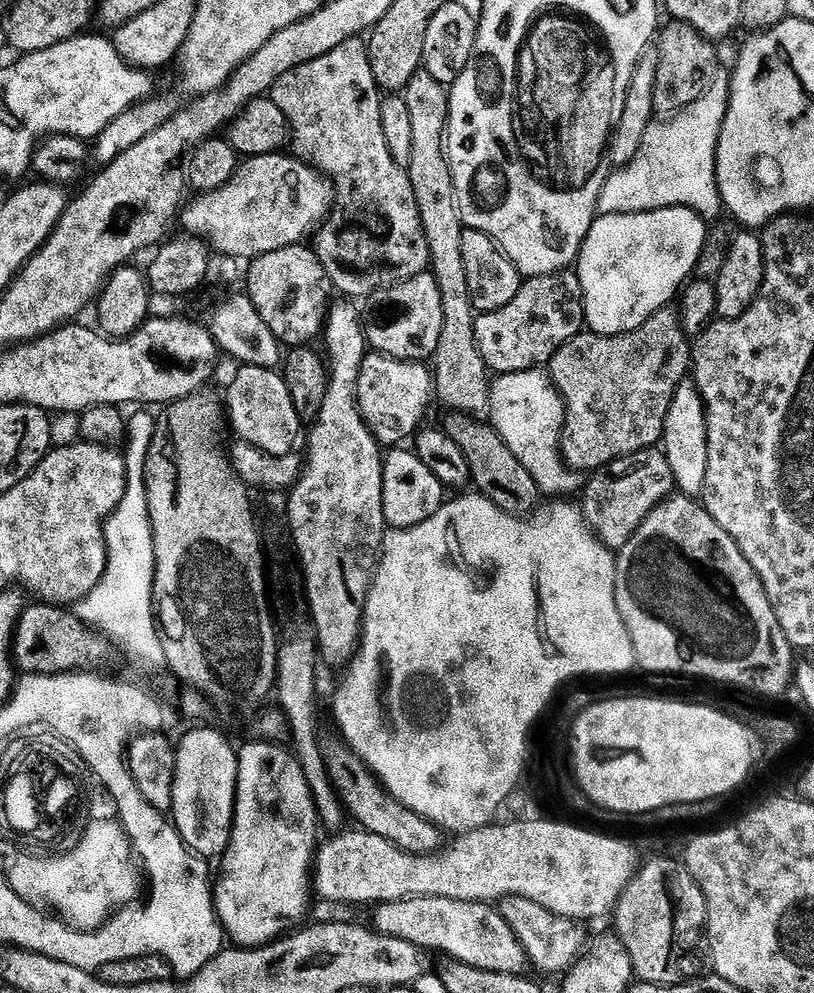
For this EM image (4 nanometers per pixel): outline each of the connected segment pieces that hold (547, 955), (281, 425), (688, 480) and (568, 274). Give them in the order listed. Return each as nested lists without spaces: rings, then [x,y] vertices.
[[[507,893],[503,899],[497,901],[496,909],[520,940],[520,944],[528,953],[528,959],[534,968],[536,966],[538,969],[552,974],[562,971],[565,973],[577,963],[585,951],[588,938],[585,938],[581,929],[583,927],[577,921],[554,915],[552,911],[546,910],[536,902],[512,893]]]
[[[241,367],[232,380],[226,400],[226,416],[243,443],[254,446],[267,456],[286,456],[293,451],[296,435],[302,429],[300,415],[290,402],[290,390],[283,375],[271,368]]]
[[[685,379],[673,396],[666,414],[662,451],[674,471],[677,489],[689,498],[701,497],[709,468],[708,418],[704,400],[691,379]]]
[[[568,270],[554,276],[537,276],[523,281],[518,294],[502,310],[481,312],[477,315],[474,334],[476,345],[489,373],[499,374],[507,372],[530,371],[547,365],[552,356],[564,344],[570,342],[582,332],[586,321],[584,318],[584,295],[580,285],[580,277],[575,271]]]

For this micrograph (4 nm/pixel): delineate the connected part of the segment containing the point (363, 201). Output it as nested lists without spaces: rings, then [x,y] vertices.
[[[351,38],[326,55],[299,64],[294,70],[280,76],[271,90],[270,98],[278,110],[282,110],[290,125],[291,151],[304,163],[312,165],[317,172],[324,173],[334,181],[334,203],[327,220],[319,229],[318,237],[324,243],[323,255],[327,257],[327,267],[344,271],[337,276],[335,273],[335,291],[337,288],[344,298],[367,298],[389,284],[398,284],[401,280],[409,280],[429,271],[430,250],[422,218],[418,214],[414,186],[407,171],[395,164],[382,130],[382,92],[376,87],[367,43],[360,38]]]

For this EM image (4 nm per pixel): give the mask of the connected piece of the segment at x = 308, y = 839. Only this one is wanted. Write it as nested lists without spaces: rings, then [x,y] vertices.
[[[276,742],[259,743],[248,744],[238,752],[240,765],[236,775],[232,837],[222,857],[224,873],[214,884],[216,918],[231,943],[242,948],[262,948],[283,937],[289,930],[303,925],[300,923],[308,916],[308,903],[314,900],[312,875],[318,851],[318,819],[310,786],[291,751],[283,752]]]

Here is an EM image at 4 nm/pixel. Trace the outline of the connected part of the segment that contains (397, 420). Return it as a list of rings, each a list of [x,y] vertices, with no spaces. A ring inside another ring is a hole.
[[[369,351],[358,374],[356,404],[377,444],[400,446],[416,436],[422,424],[420,422],[430,402],[433,401],[434,389],[433,373],[425,363],[415,360],[394,360],[389,356],[380,355],[379,352]]]

